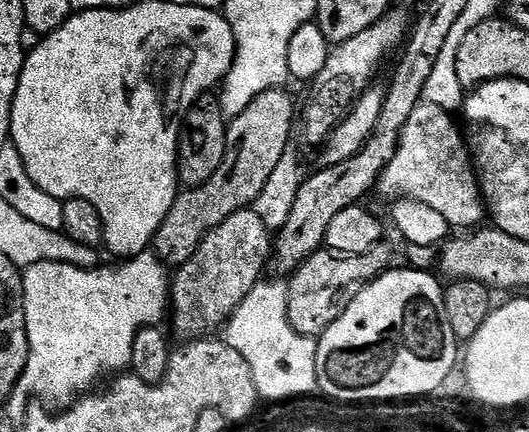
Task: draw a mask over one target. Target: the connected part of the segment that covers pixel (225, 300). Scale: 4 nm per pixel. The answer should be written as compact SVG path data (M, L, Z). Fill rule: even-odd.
M248 208L233 212L229 220L217 224L217 228L209 231L205 240L201 240L197 252L193 252L190 260L174 271L169 286L169 316L171 312L171 322L183 340L203 340L214 335L211 333L218 326L218 330L226 327L235 309L264 277L263 269L269 266L273 258L273 234L272 231L267 231L267 226L257 211L258 209Z

